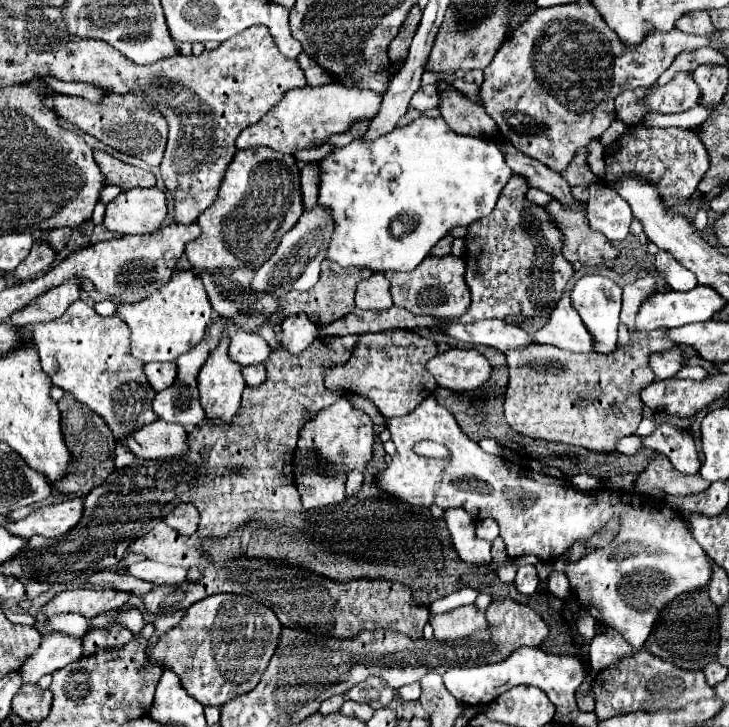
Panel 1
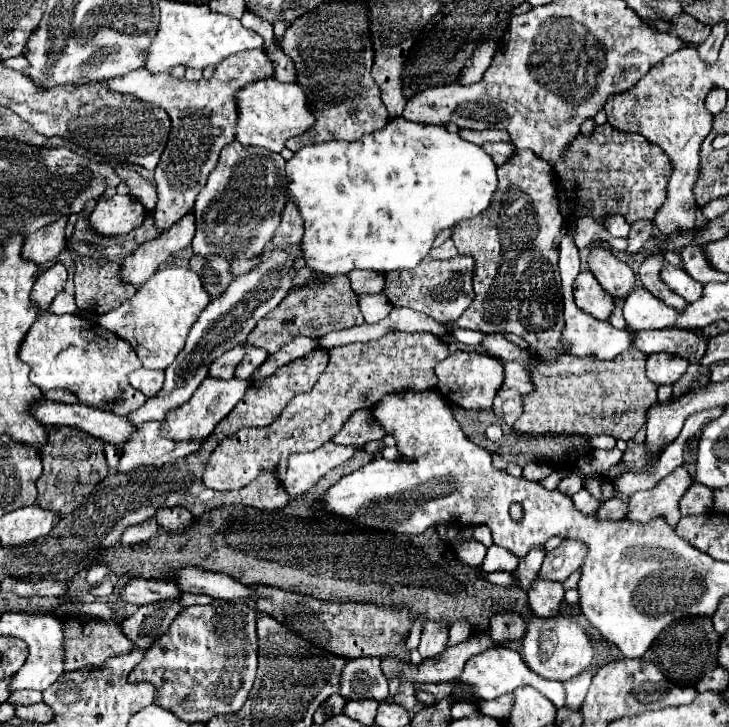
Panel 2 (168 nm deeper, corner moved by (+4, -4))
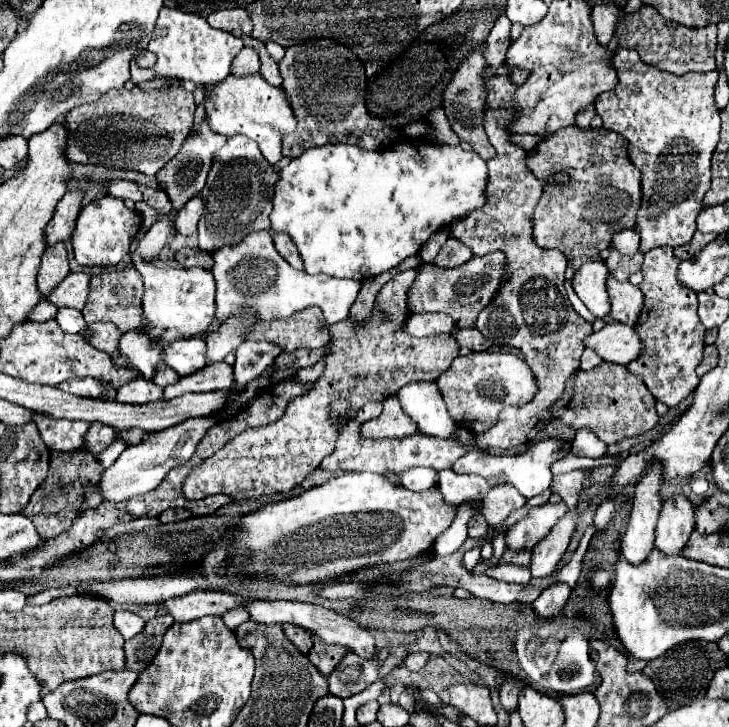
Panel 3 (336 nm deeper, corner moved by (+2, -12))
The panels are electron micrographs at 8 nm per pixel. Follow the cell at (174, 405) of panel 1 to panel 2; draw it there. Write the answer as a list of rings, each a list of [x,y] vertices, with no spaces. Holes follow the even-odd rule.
[[[289,246],[285,250],[273,248],[263,254],[261,264],[253,272],[233,280],[221,296],[213,298],[207,304],[207,308],[203,310],[203,314],[191,328],[185,348],[177,356],[175,364],[171,364],[165,370],[163,390],[155,398],[149,398],[141,408],[131,412],[127,416],[127,420],[135,426],[149,422],[149,420],[163,420],[169,410],[187,402],[193,396],[193,392],[199,388],[201,380],[205,380],[209,364],[217,356],[231,350],[233,346],[241,346],[247,340],[249,332],[255,328],[255,324],[285,298],[285,294],[291,288],[291,278],[293,278],[295,268],[303,266],[303,264],[305,264],[305,260],[303,260],[303,252],[299,246]]]

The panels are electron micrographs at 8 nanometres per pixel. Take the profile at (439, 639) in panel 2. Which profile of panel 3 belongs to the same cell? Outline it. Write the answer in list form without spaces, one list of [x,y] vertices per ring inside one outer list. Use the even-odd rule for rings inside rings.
[[[415,652],[415,654],[411,654],[411,656],[405,660],[405,666],[407,666],[409,670],[421,670],[421,668],[429,662],[429,658],[431,658],[429,652]]]

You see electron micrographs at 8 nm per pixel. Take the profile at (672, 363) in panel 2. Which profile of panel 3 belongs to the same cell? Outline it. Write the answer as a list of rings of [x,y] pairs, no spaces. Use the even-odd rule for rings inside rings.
[[[659,246],[645,252],[645,262],[641,268],[643,282],[639,284],[645,296],[645,304],[635,330],[639,332],[641,340],[647,342],[647,352],[643,352],[643,356],[635,360],[635,364],[627,366],[631,372],[643,378],[645,386],[659,402],[665,402],[671,408],[685,400],[699,384],[695,368],[703,358],[706,333],[705,326],[697,316],[697,294],[691,288],[683,286],[677,278],[679,264],[681,260],[673,254],[671,246]]]

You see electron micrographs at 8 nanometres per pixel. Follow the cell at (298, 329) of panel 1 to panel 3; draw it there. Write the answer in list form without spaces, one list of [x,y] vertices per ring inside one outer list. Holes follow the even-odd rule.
[[[403,270],[379,290],[373,318],[367,324],[355,326],[351,320],[333,324],[331,334],[335,346],[329,354],[325,354],[325,348],[299,348],[289,354],[279,354],[275,360],[279,370],[291,364],[295,368],[307,368],[325,358],[325,372],[317,380],[315,388],[305,396],[295,398],[277,422],[243,430],[215,456],[207,458],[199,468],[195,468],[195,472],[191,472],[191,476],[187,476],[187,480],[183,482],[185,496],[189,500],[201,500],[209,494],[227,494],[241,500],[259,498],[263,494],[273,496],[291,492],[335,448],[335,442],[339,438],[339,424],[335,424],[335,418],[329,416],[331,402],[345,398],[351,404],[351,410],[357,412],[367,402],[383,402],[409,382],[435,382],[457,358],[459,344],[451,334],[413,338],[401,332],[401,324],[409,316],[405,294],[415,274],[415,270]],[[379,312],[387,312],[387,318],[383,318]]]

